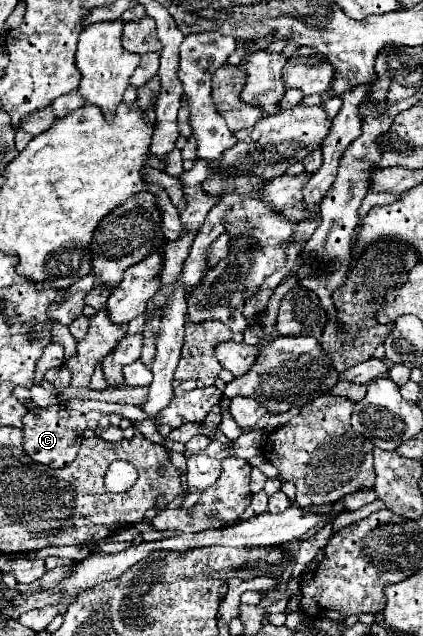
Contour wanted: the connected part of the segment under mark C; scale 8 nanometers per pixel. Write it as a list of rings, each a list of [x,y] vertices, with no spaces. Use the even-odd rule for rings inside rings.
[[[55,404],[55,406],[46,408],[33,408],[23,416],[25,452],[39,464],[45,464],[49,468],[65,468],[75,460],[85,428],[87,428],[85,416],[68,409],[63,404]]]

